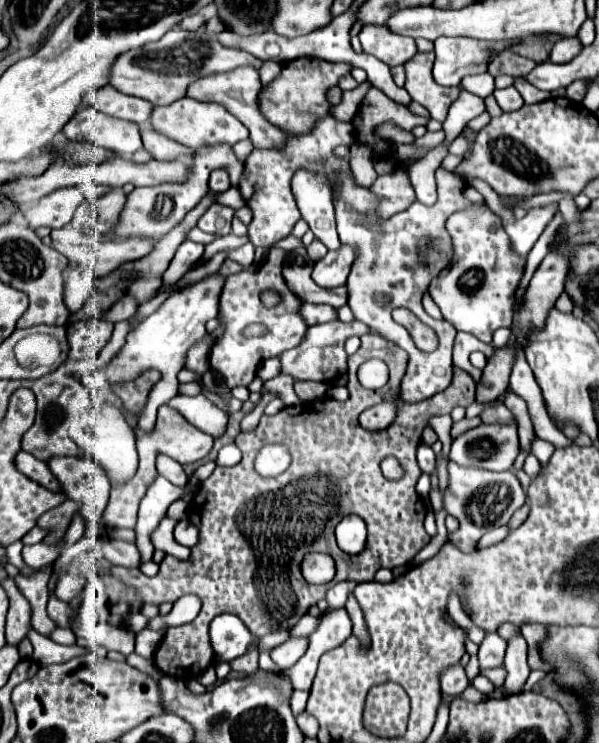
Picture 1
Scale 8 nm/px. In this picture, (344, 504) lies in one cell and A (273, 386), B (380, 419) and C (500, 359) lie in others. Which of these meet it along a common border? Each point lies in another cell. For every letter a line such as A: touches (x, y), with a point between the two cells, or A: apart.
A: touches (294, 404)
B: touches (373, 405)
C: touches (475, 391)

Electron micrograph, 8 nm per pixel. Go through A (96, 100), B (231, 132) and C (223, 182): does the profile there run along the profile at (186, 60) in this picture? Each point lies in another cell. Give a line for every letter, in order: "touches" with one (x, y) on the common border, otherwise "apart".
A: touches (130, 94)
B: touches (170, 102)
C: apart

